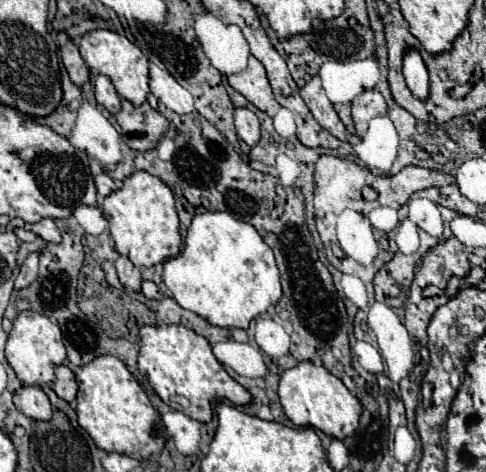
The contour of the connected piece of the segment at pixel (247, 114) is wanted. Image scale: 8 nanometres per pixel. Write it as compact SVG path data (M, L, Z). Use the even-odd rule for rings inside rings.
M235 109L235 129L237 135L253 147L259 141L259 119L253 111L249 109Z

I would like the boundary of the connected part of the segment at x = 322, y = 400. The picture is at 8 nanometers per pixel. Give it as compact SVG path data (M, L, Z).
M307 361L293 369L287 369L279 381L279 399L285 415L295 427L321 429L333 439L351 437L359 427L359 417L363 409L359 399L353 397L349 389L341 383L341 379L331 375L323 365L313 365L311 361Z

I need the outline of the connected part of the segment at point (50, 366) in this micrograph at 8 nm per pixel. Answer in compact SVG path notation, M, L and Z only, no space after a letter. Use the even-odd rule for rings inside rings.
M23 311L15 319L13 329L9 333L9 339L7 339L7 345L5 345L5 357L7 357L9 365L13 367L17 379L23 385L51 383L51 381L55 381L55 367L61 365L65 361L65 357L67 357L61 329L57 327L57 323L53 323L45 315Z

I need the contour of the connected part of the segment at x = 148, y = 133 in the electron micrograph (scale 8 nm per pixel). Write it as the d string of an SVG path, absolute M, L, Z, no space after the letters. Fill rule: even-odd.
M121 101L121 111L115 115L123 131L123 141L133 151L149 151L157 147L161 135L165 135L169 121L149 103L133 107L129 101Z

